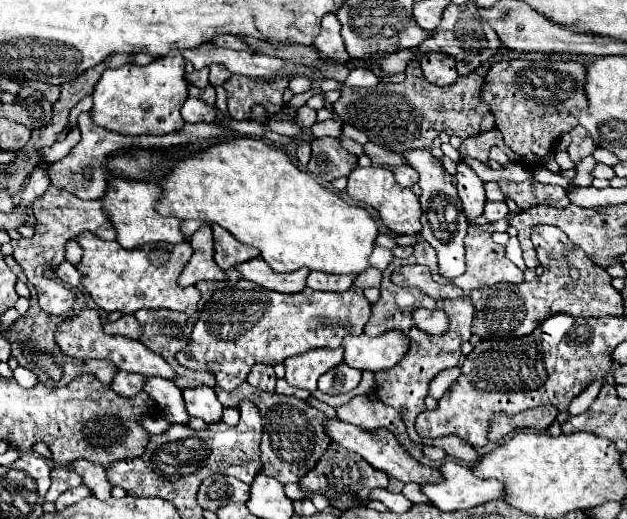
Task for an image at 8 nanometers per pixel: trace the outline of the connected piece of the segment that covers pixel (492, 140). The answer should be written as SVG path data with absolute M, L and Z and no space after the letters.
M499 130L487 131L487 133L479 133L475 137L469 137L461 143L459 153L467 155L467 157L475 157L483 163L489 161L489 151L492 146L500 147L509 157L511 162L518 162L518 156L505 144L502 134Z

